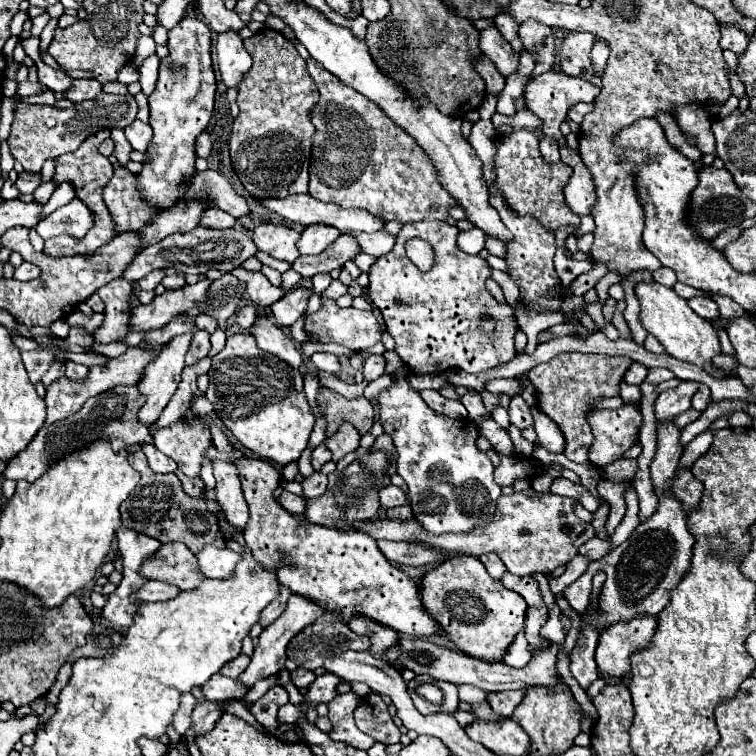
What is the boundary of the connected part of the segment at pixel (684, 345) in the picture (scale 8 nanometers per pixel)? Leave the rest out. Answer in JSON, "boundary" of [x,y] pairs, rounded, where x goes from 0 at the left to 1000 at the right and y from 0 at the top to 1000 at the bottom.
{"boundary":[[[843,374],[840,377],[840,390],[848,401],[848,414],[845,414],[845,425],[848,430],[872,451],[880,456],[882,467],[893,475],[917,480],[927,488],[933,488],[935,493],[940,493],[943,499],[962,499],[956,491],[943,488],[943,472],[954,467],[954,456],[951,456],[951,446],[948,438],[943,435],[940,425],[925,419],[911,403],[909,396],[898,393],[888,380],[880,380],[874,374]]]}

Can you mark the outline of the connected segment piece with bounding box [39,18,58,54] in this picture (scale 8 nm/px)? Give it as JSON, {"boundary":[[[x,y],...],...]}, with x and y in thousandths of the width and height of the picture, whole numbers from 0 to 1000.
{"boundary":[[[67,24],[62,34],[57,38],[52,49],[53,50],[52,71],[62,69],[63,61],[71,49],[71,42],[75,34],[77,34],[77,25]]]}

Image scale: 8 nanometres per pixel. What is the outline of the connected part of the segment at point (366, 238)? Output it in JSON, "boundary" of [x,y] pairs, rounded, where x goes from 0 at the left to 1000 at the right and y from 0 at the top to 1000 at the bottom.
{"boundary":[[[501,306],[501,308],[464,308],[467,313],[475,313],[475,324],[480,324],[480,332],[496,340],[504,340],[507,335],[515,335],[522,324],[522,311],[512,308],[512,306]]]}

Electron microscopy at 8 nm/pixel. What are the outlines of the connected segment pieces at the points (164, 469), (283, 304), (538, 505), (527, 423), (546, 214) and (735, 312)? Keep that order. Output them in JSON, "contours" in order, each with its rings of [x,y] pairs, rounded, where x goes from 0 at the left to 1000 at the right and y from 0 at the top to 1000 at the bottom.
{"contours":[[[[189,589],[187,594],[194,602],[194,612],[197,612],[197,618],[205,626],[226,626],[226,623],[234,623],[234,612],[226,604],[210,599],[210,594],[205,594],[202,589]]],[[[401,380],[388,382],[385,388],[380,388],[374,396],[369,396],[364,403],[358,403],[358,417],[364,419],[366,433],[385,433],[398,414],[403,411],[409,398],[409,388]]],[[[697,647],[689,652],[663,655],[657,663],[657,673],[652,689],[642,697],[628,697],[618,705],[586,705],[573,708],[562,702],[552,687],[493,687],[493,689],[467,689],[467,700],[485,705],[496,716],[536,716],[536,718],[565,718],[597,731],[612,731],[634,737],[639,731],[657,731],[671,755],[679,761],[705,761],[718,758],[726,761],[739,747],[753,745],[771,716],[784,710],[784,694],[769,689],[758,679],[761,660],[742,657],[731,652],[710,652],[708,647]]],[[[679,525],[679,528],[676,528],[673,552],[676,552],[676,560],[679,560],[684,567],[689,567],[689,570],[705,562],[705,552],[702,552],[700,536],[692,530],[692,525]]],[[[697,171],[679,173],[673,179],[655,179],[655,250],[660,250],[665,266],[687,284],[705,284],[721,303],[734,306],[742,298],[766,298],[766,284],[755,282],[745,266],[745,250],[758,224],[745,216],[724,216],[713,200],[713,184]]],[[[940,388],[940,393],[943,393],[943,396],[946,396],[946,401],[951,403],[951,414],[954,414],[954,419],[956,419],[959,425],[967,425],[967,422],[972,422],[972,419],[980,419],[980,417],[983,417],[983,406],[980,406],[980,403],[975,403],[967,393],[946,390],[946,388]]]]}

